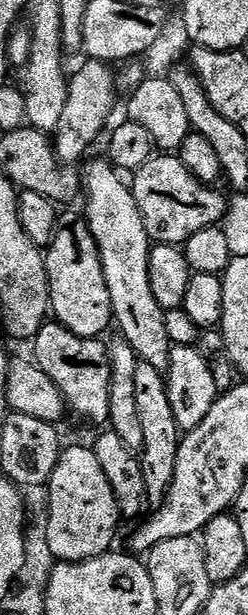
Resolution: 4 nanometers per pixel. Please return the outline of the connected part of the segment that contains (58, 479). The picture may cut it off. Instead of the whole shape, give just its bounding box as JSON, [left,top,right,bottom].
[46,445,122,562]

